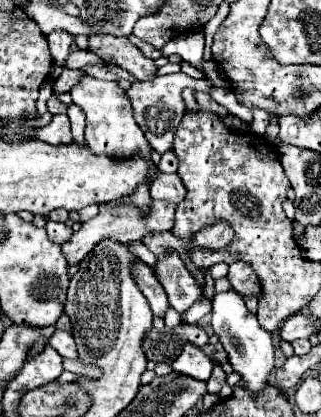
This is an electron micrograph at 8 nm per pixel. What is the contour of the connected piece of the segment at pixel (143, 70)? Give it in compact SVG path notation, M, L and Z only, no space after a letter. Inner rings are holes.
M91 35L89 49L103 59L115 61L119 67L129 71L137 81L151 81L157 77L155 61L145 57L127 37Z

